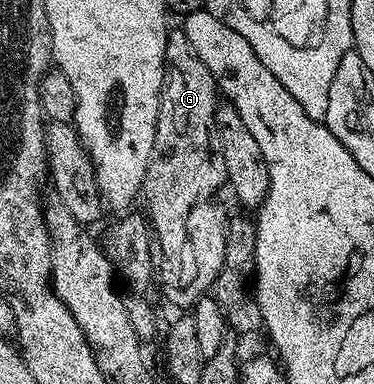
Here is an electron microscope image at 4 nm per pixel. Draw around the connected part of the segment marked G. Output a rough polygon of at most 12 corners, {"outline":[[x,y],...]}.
{"outline":[[167,32],[142,201],[157,282],[179,308],[214,287],[228,219],[217,87]]}

